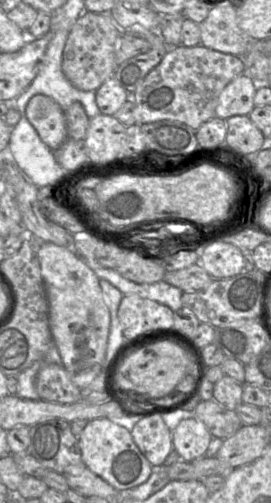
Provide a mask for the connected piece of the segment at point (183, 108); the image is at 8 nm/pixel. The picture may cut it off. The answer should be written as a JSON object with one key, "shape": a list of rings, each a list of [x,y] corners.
{"shape":[[[201,44],[169,48],[161,62],[146,75],[133,93],[129,93],[135,104],[136,124],[168,119],[197,130],[204,122],[215,117],[220,93],[244,69],[244,58]]]}

